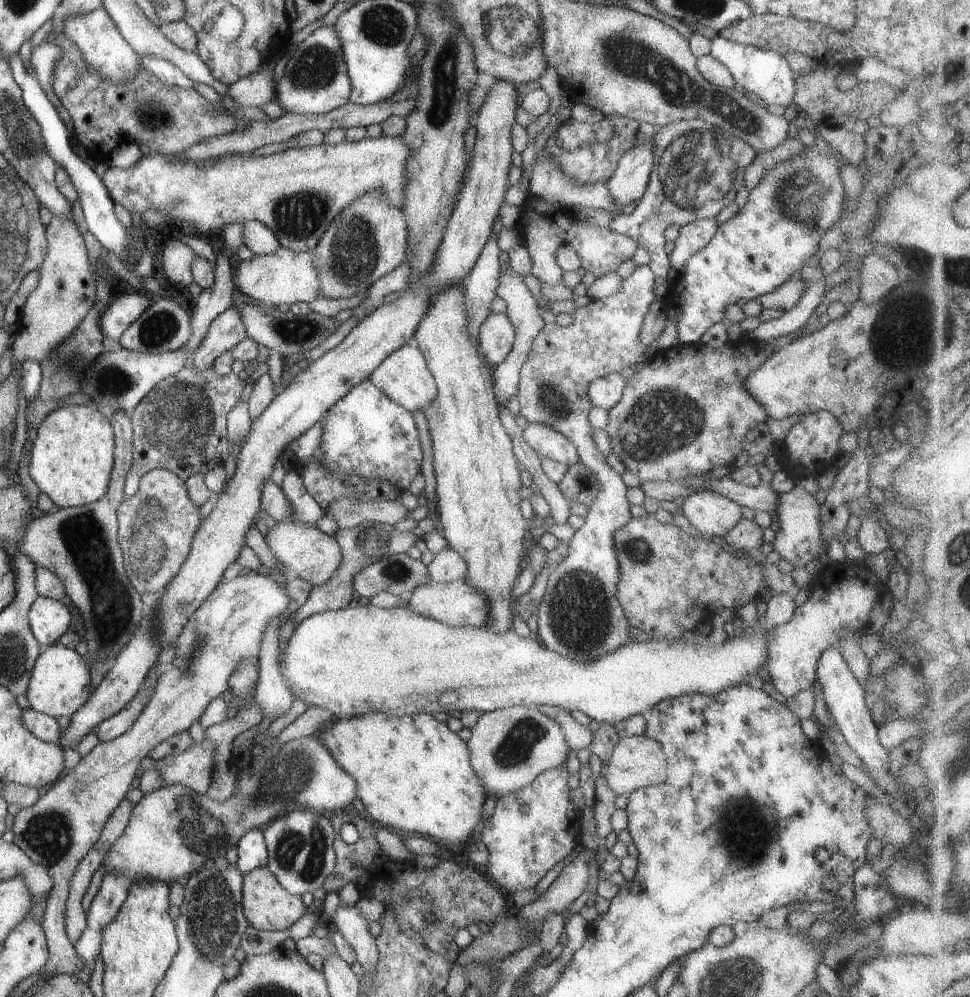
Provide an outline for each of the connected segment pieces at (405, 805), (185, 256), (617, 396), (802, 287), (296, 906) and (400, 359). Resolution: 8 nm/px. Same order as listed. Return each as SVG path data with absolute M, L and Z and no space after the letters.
M373 712L360 715L359 717L334 718L321 730L321 735L324 746L330 750L330 754L334 754L334 760L356 780L356 797L362 801L362 804L366 807L367 814L374 821L380 822L384 827L391 826L392 828L396 828L396 830L402 830L402 832L416 832L416 834L430 836L430 839L438 840L441 845L447 848L461 851L470 845L472 836L478 836L479 831L476 829L476 826L482 823L483 820L481 810L487 799L486 788L483 786L482 780L478 778L478 774L476 774L474 768L472 768L467 743L456 732L452 732L446 723L438 722L434 716L428 715L427 713L396 717L392 714Z
M180 238L168 239L162 252L162 269L166 276L181 287L188 287L193 282L192 262L195 253L192 248L181 242Z
M611 373L594 380L588 388L593 407L612 409L621 400L627 382L627 378L621 373Z
M794 274L775 291L759 297L758 300L762 303L764 309L770 308L788 312L798 304L800 297L806 292L807 288L806 282L799 275Z
M266 867L256 868L243 876L243 912L249 925L261 931L284 931L307 912L302 896L290 895Z
M413 341L404 344L402 348L390 354L370 374L369 380L378 390L382 390L382 394L386 394L386 398L390 398L398 406L404 406L404 409L412 414L420 409L424 410L424 408L430 407L437 394L436 384L428 370L426 358Z

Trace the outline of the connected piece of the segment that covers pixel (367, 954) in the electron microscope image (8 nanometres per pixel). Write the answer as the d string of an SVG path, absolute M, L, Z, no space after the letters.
M357 904L338 906L331 927L342 934L354 950L356 959L364 967L364 975L374 979L374 966L378 960L376 938L369 930L368 922L359 912Z

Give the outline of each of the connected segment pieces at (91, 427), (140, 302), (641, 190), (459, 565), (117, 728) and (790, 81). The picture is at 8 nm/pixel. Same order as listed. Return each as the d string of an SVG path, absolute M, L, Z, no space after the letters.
M94 403L87 406L70 404L66 408L58 408L46 416L41 426L38 426L30 448L30 463L28 470L41 493L46 494L54 504L60 507L80 507L91 504L106 494L111 483L111 473L114 465L115 440L108 413L98 408Z
M145 291L117 293L98 318L98 326L104 338L120 340L124 330L142 316L142 312L152 303L151 294Z
M653 140L632 146L620 158L616 171L607 183L618 208L623 209L631 202L642 199L649 184L652 168L654 168Z
M449 547L436 555L427 568L431 581L440 584L465 580L468 570L466 560Z
M157 663L150 670L150 673L142 682L140 690L130 700L130 703L123 710L120 710L114 716L110 716L110 718L95 727L99 742L107 742L119 738L135 724L155 691L155 686L164 668L160 663Z
M717 36L711 40L711 55L733 74L734 80L764 102L788 106L796 94L795 72L784 55L772 49L743 45Z

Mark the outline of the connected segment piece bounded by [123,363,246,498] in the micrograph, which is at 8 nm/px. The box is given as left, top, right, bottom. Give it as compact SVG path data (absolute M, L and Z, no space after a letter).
M187 363L180 372L158 382L146 397L135 407L131 416L133 426L132 465L127 475L124 497L134 496L139 489L142 476L150 470L162 468L174 472L178 478L186 482L194 474L205 476L216 468L224 466L229 458L230 444L227 434L227 416L238 404L245 388L245 382L238 375L229 373L221 376L214 368L198 370Z

